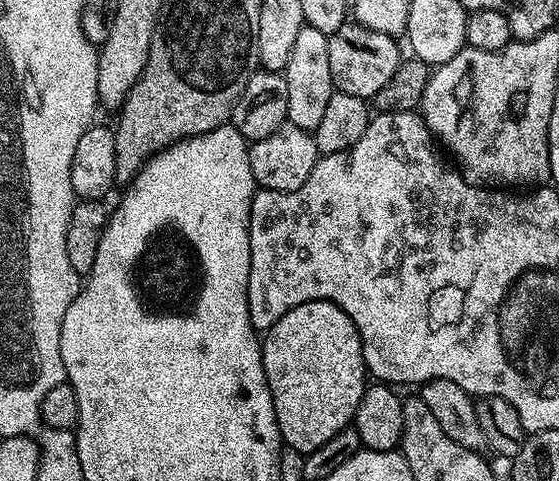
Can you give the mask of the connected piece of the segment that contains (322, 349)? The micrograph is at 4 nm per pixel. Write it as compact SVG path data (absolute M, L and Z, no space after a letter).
M308 301L283 315L264 334L261 341L263 371L275 407L275 419L286 446L307 454L323 447L331 435L350 428L367 388L367 370L361 336L355 323L330 301Z

